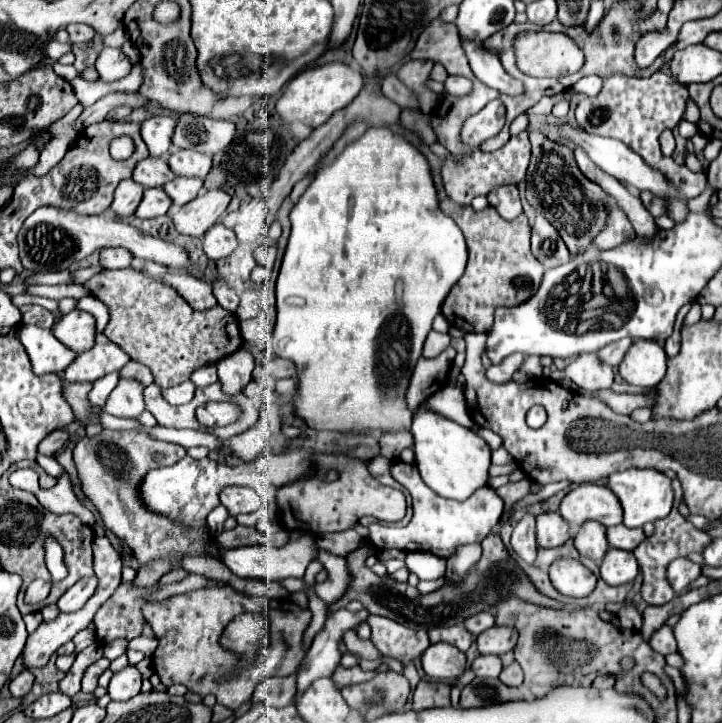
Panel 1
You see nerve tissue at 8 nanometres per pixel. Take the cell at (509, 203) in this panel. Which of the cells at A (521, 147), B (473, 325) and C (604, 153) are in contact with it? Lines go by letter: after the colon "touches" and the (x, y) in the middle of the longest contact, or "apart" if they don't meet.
A: touches (502, 185)
B: touches (501, 215)
C: apart

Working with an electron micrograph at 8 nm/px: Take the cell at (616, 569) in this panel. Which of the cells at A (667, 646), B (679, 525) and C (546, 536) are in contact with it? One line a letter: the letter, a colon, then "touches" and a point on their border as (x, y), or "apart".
A: apart
B: touches (636, 559)
C: apart

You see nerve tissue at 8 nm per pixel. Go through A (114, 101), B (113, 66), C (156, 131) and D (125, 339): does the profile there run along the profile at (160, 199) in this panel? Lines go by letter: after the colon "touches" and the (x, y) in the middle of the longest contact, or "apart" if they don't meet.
A: apart
B: apart
C: apart
D: apart

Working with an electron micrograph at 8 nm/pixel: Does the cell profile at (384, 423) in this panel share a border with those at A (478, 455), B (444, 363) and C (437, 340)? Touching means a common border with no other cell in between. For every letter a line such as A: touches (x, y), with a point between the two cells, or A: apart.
A: touches (411, 420)
B: touches (409, 380)
C: touches (424, 341)

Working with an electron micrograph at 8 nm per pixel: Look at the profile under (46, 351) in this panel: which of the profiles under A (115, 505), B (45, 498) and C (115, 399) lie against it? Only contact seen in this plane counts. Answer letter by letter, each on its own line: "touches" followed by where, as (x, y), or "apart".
A: apart
B: apart
C: apart

